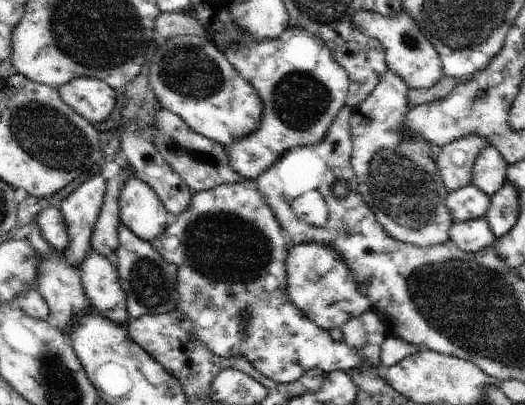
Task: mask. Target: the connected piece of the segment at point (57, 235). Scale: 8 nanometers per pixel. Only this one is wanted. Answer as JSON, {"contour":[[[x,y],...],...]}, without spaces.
{"contour":[[[50,206],[41,211],[35,218],[42,237],[56,251],[64,251],[68,247],[67,223],[59,206]]]}

